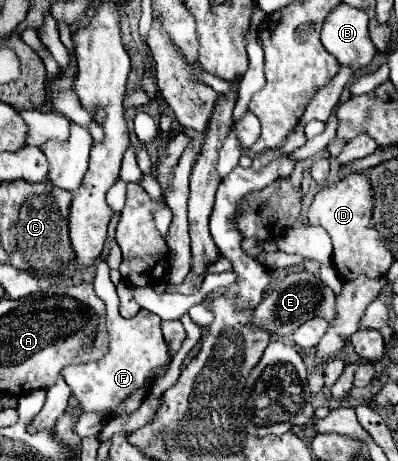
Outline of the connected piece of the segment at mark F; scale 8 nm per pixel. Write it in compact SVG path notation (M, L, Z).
M103 258L97 262L97 276L95 276L95 294L105 302L105 326L109 336L109 350L101 360L85 362L85 364L71 364L63 368L63 378L71 388L71 394L77 398L81 412L103 412L107 418L115 418L123 412L135 412L141 402L149 394L149 386L153 386L155 370L167 366L171 362L169 344L161 332L161 318L141 310L137 316L125 320L119 314L117 292L109 280L109 266Z

